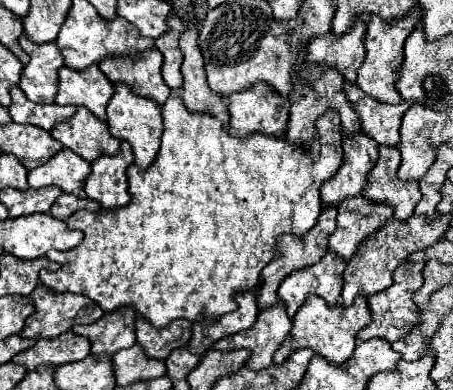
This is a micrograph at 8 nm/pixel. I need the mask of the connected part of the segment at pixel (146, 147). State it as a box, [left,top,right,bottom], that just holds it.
[106,85,162,169]

